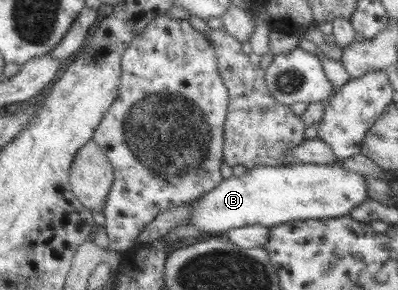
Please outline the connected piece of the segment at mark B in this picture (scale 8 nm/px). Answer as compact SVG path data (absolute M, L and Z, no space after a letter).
M338 161L334 164L300 164L262 166L247 169L240 177L230 175L202 198L189 204L189 217L187 224L194 226L203 236L218 237L231 228L252 226L258 224L264 227L276 226L290 221L308 219L336 218L348 214L360 202L368 199L368 189L362 178L362 174L344 170Z

